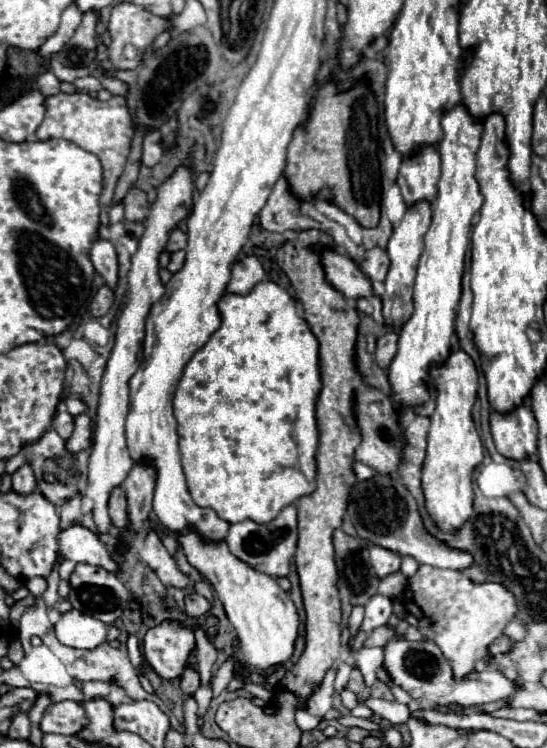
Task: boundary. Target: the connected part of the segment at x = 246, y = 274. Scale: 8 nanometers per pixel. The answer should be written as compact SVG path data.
M245 256L231 266L231 280L227 284L227 292L245 294L253 288L253 284L259 284L261 280L265 280L261 262L255 256Z

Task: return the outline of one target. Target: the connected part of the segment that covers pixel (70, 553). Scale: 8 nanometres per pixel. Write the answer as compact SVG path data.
M73 524L67 530L61 530L57 536L59 556L73 562L87 562L93 566L101 566L109 572L117 572L117 564L105 550L105 544L97 538L95 532L81 524Z

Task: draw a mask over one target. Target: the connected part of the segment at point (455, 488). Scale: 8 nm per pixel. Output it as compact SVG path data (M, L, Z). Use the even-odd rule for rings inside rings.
M455 350L445 364L431 368L431 378L435 380L439 394L427 434L421 490L425 494L425 508L433 524L441 532L457 534L457 530L473 514L471 474L483 460L483 442L471 418L471 408L477 398L477 370L473 360L463 350Z

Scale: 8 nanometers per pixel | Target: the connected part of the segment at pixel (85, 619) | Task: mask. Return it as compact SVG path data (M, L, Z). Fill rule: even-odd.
M69 610L55 624L55 636L61 644L71 648L95 648L107 640L107 626L93 616Z

